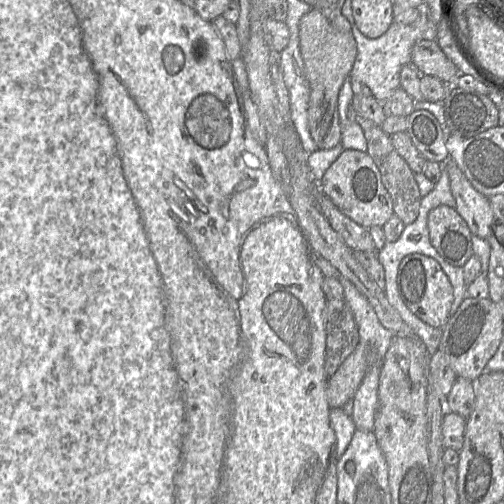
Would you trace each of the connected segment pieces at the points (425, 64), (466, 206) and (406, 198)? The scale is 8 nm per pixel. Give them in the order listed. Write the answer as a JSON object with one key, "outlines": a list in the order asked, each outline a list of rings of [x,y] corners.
{"outlines":[[[[420,40],[412,49],[413,65],[421,75],[430,75],[442,82],[455,80],[458,68],[446,56],[436,40]]],[[[449,158],[442,165],[449,175],[451,193],[456,201],[455,209],[473,235],[487,239],[496,222],[489,198],[472,186],[455,161]]],[[[351,104],[348,108],[348,118],[350,121],[357,122],[363,129],[367,141],[366,153],[372,158],[380,171],[382,183],[392,199],[394,215],[398,216],[405,225],[413,223],[418,216],[422,198],[414,178],[414,173],[406,161],[397,153],[392,144],[391,136],[386,134],[381,129],[381,126],[358,115]]]]}

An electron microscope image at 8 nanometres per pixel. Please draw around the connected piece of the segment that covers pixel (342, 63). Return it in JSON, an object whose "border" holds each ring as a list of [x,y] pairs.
{"border":[[[313,8],[299,21],[299,44],[310,86],[308,104],[310,134],[318,149],[331,149],[341,144],[338,96],[353,68],[357,56],[357,44],[351,31],[336,29],[319,10]]]}

